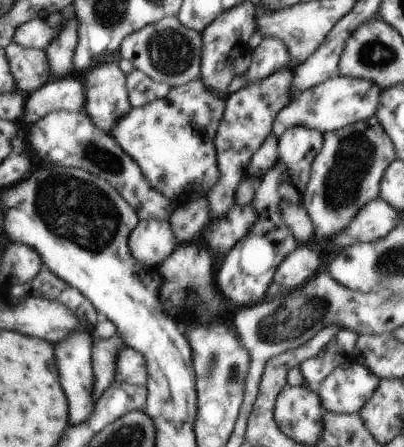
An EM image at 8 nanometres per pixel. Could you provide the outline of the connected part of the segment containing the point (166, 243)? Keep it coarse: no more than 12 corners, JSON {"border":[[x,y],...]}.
{"border":[[141,220],[134,256],[159,266],[178,240],[168,220]]}

